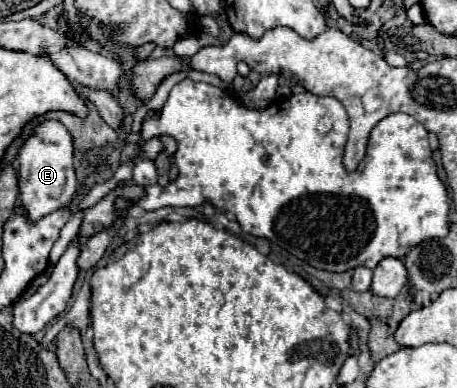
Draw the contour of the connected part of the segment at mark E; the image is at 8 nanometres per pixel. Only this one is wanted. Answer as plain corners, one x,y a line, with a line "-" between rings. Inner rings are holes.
44,120
34,126
32,134
26,138
18,154
20,160
20,200
28,212
28,218
36,220
52,210
58,210
72,200
76,192
76,172
74,172
74,146
72,136
66,126
58,120

